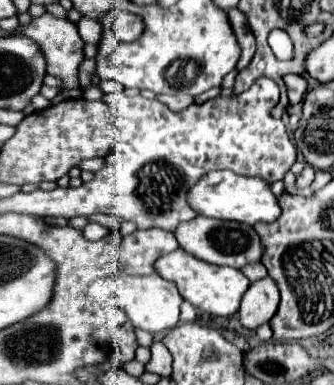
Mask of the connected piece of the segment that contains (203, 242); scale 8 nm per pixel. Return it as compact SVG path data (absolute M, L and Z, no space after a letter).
M196 217L192 221L184 221L174 231L176 241L184 251L194 255L196 259L202 259L212 265L228 265L228 267L244 267L246 263L260 261L262 257L262 243L258 233L252 227L246 227L244 223L234 221L220 221L212 217Z

